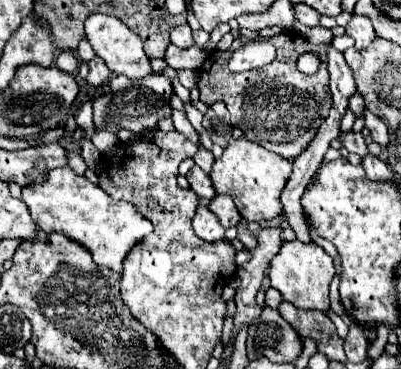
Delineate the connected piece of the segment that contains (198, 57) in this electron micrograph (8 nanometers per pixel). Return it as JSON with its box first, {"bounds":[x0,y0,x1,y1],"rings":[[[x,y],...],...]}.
{"bounds":[165,44,207,70],"rings":[[[173,44],[167,46],[167,52],[165,52],[165,62],[167,66],[175,68],[175,70],[181,70],[181,68],[191,68],[191,70],[199,70],[199,66],[203,64],[207,56],[203,54],[203,50],[199,46],[189,46],[189,48],[177,48]]]}

